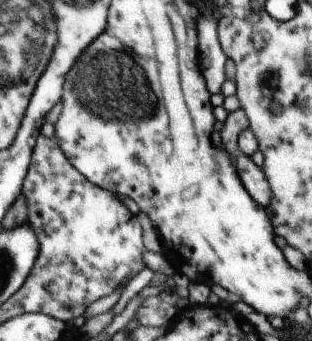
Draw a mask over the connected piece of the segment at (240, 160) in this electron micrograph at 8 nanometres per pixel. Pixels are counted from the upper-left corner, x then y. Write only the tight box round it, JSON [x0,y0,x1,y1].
[235,154,272,210]

